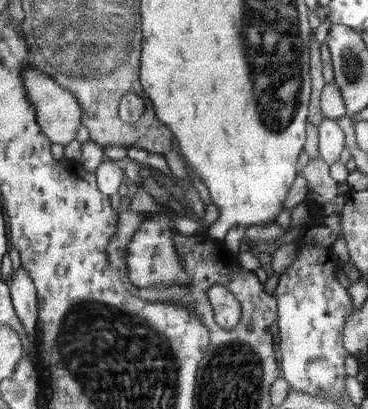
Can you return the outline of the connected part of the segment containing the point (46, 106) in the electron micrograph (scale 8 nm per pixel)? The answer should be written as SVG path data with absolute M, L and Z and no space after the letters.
M34 67L26 68L22 72L23 82L27 89L27 97L36 107L38 113L39 125L43 128L44 134L50 138L53 143L61 144L64 147L76 140L76 132L82 126L82 111L81 104L78 102L74 93L56 82L46 73L38 72Z

